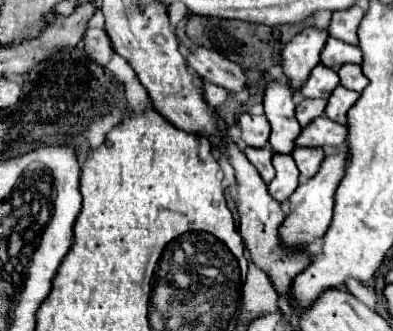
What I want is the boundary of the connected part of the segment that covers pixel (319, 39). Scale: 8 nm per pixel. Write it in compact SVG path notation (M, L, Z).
M305 28L283 50L283 70L291 86L297 90L303 80L309 78L309 72L319 64L319 54L327 42L327 30Z

